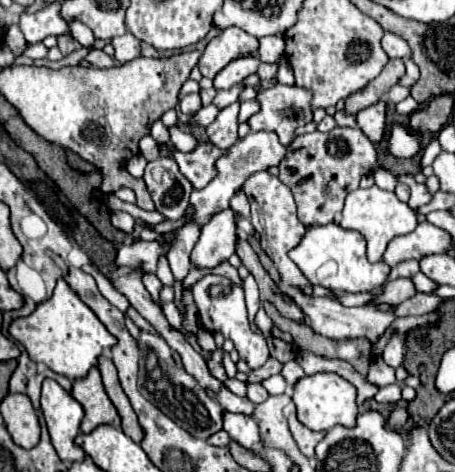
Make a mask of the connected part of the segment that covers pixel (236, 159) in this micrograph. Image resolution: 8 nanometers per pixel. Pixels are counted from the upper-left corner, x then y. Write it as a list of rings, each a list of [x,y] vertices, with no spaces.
[[[250,132],[246,138],[238,140],[226,156],[222,156],[216,162],[216,170],[218,176],[202,190],[194,190],[194,194],[190,194],[190,206],[194,208],[194,214],[190,216],[188,224],[206,224],[214,214],[222,212],[228,208],[230,198],[240,190],[242,182],[256,170],[266,170],[270,166],[278,166],[278,162],[284,158],[286,148],[278,142],[278,136],[274,132]]]

